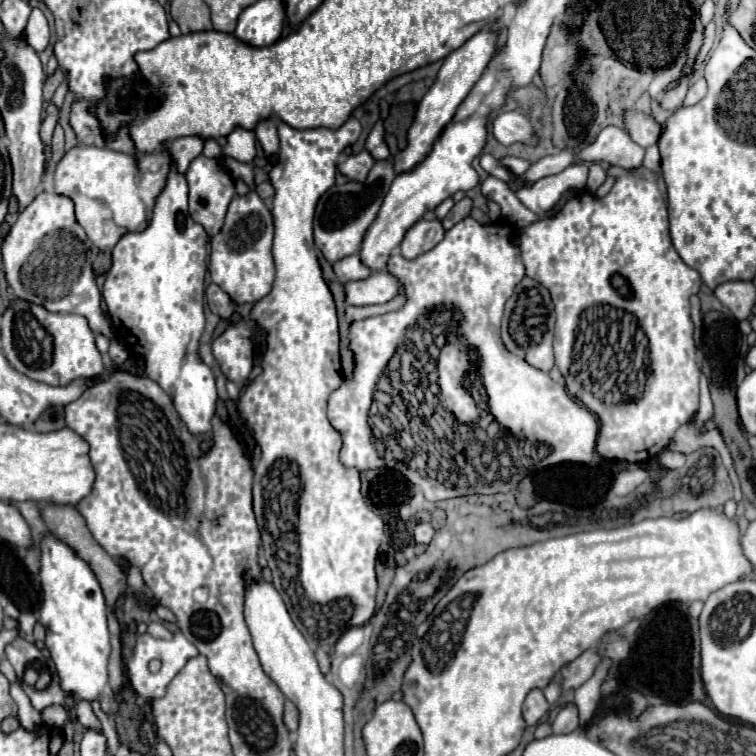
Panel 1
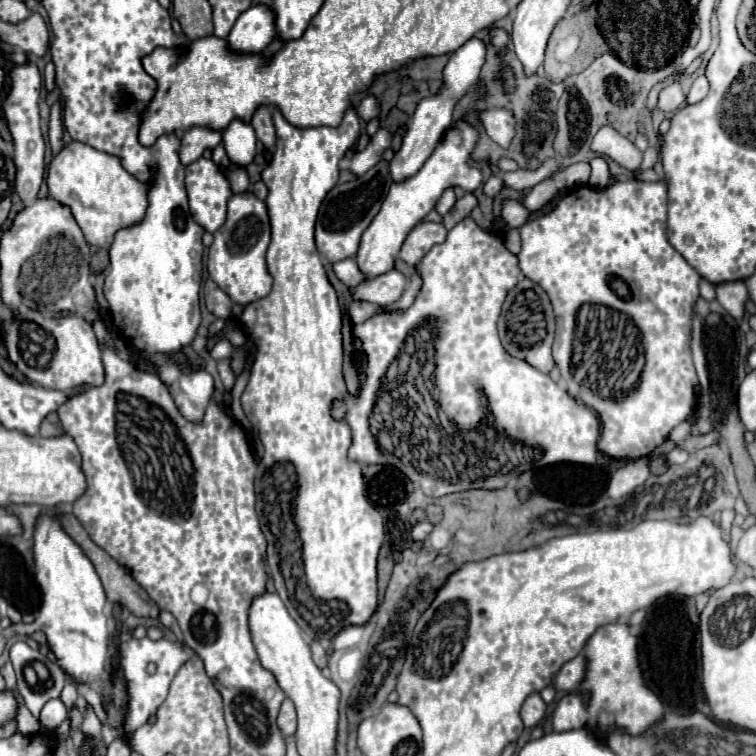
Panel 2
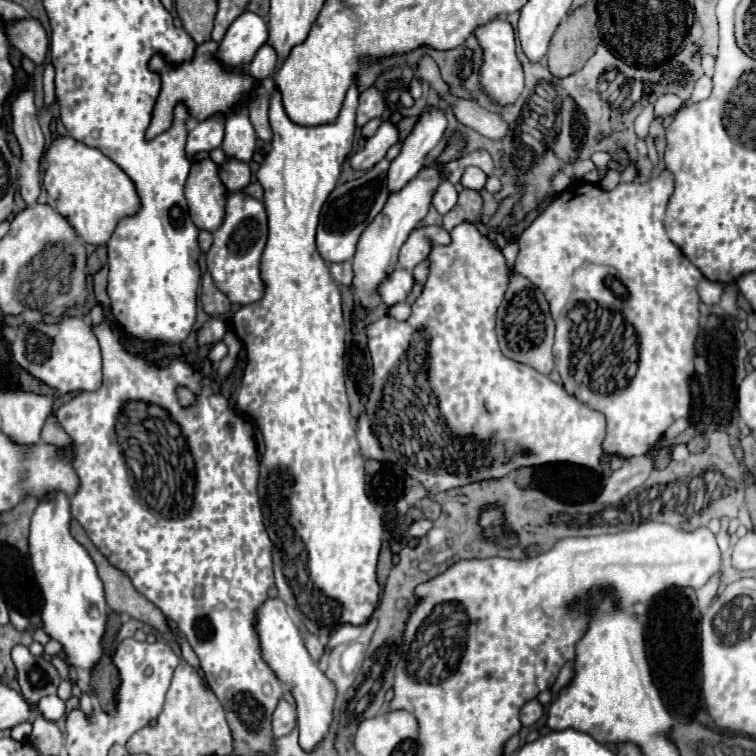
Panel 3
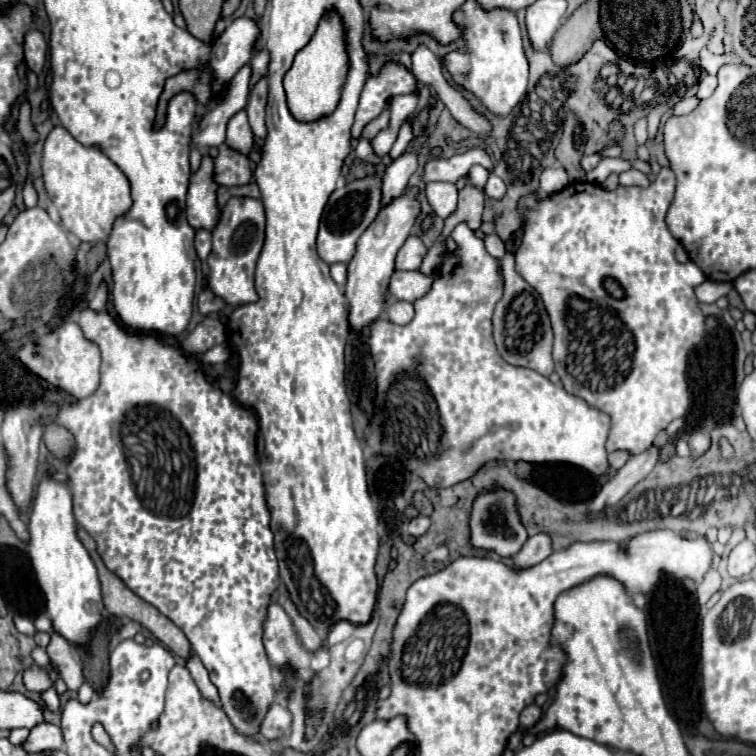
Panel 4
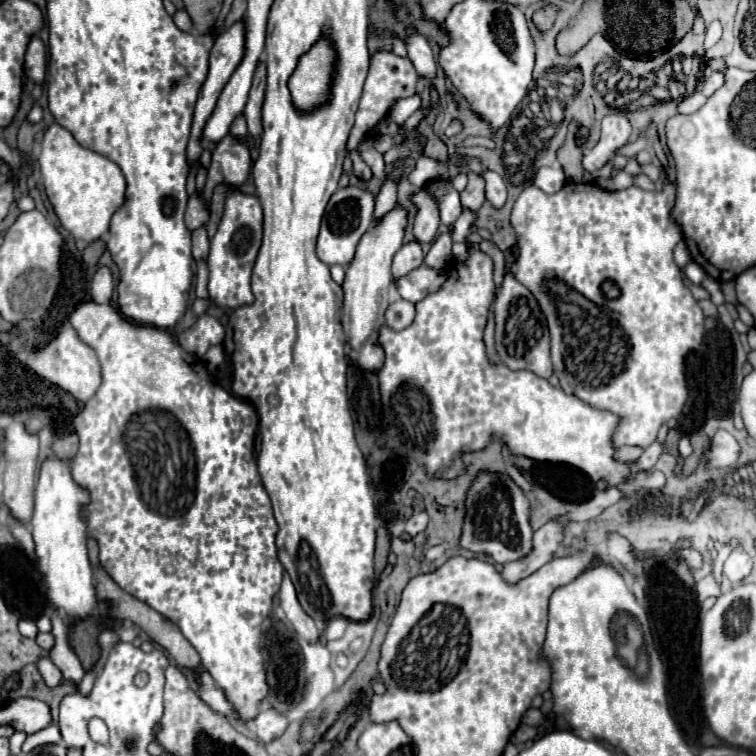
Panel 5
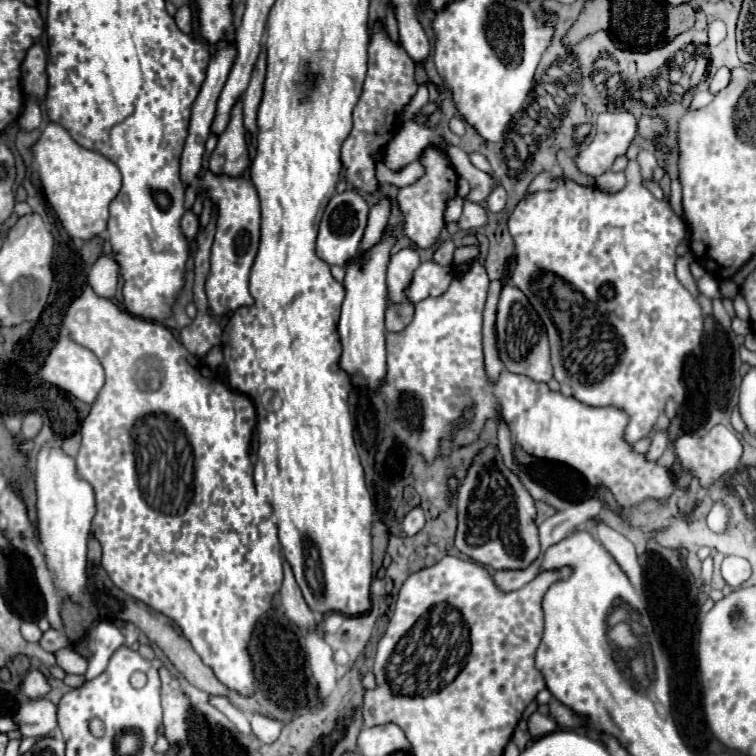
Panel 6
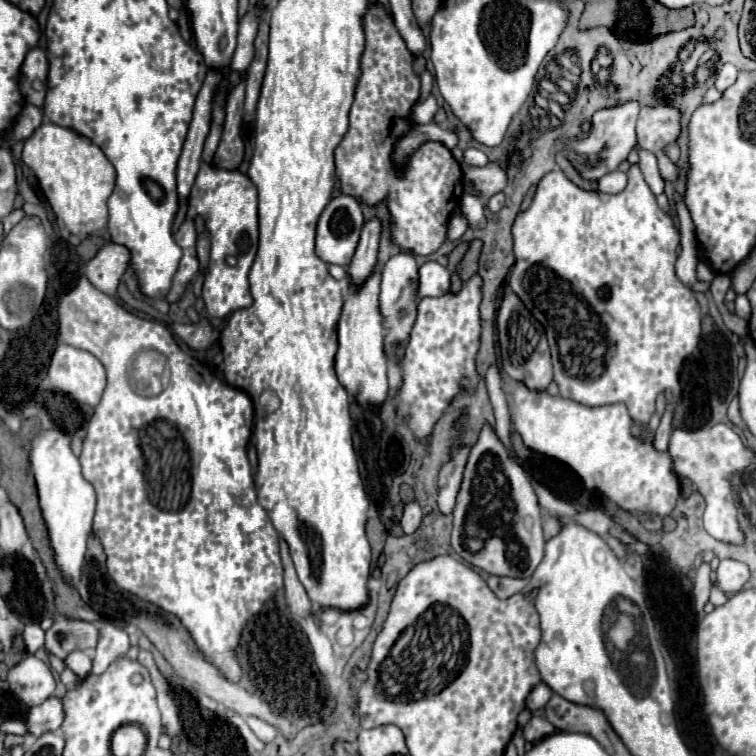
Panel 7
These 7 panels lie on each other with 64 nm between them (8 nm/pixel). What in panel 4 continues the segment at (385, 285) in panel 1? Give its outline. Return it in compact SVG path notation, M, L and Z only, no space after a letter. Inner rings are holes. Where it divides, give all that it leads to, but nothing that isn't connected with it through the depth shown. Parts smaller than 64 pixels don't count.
M418 270L414 272L394 272L390 282L390 292L396 296L396 300L414 302L422 298L434 284L434 274L422 274Z

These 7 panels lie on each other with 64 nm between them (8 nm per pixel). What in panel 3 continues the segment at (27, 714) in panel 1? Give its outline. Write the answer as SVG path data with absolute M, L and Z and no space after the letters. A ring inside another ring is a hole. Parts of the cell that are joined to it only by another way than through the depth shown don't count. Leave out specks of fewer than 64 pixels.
M24 722L24 724L18 724L18 726L12 728L10 738L16 740L16 742L22 742L22 740L26 740L30 736L30 732L32 732L32 726L28 722Z

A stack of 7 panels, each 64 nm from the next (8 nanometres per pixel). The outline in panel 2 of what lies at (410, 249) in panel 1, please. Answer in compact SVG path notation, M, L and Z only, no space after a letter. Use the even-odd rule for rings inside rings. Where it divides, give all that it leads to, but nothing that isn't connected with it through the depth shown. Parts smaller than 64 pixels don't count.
M420 222L416 228L412 228L406 242L402 244L400 260L408 266L416 266L434 244L440 244L446 240L446 234L448 232L442 224Z

